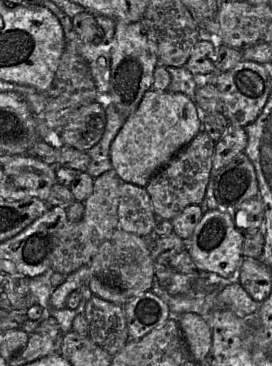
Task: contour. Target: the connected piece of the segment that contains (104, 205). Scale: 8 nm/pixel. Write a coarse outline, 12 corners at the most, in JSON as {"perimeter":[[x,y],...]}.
{"perimeter":[[94,179],[84,216],[67,223],[51,254],[66,276],[91,262],[119,228],[121,180]]}

